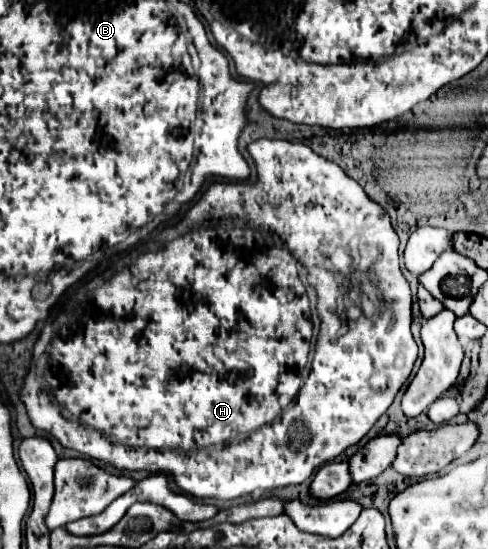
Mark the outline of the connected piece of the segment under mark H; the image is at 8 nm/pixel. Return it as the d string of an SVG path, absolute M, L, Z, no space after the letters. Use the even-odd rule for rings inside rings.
M280 139L257 140L257 142L249 144L249 154L257 164L257 174L259 174L255 184L245 184L245 182L211 184L211 188L207 188L207 192L201 196L201 200L191 208L191 214L185 216L185 220L193 222L191 230L185 232L185 236L179 236L161 246L151 242L149 250L145 254L141 254L137 260L133 260L133 264L129 268L117 272L111 280L105 280L101 286L95 286L93 290L89 290L89 286L85 286L79 294L75 294L75 298L69 298L69 302L65 304L61 314L55 320L45 324L45 328L37 340L35 356L49 356L49 358L35 362L35 370L31 370L31 374L27 374L25 386L21 390L21 400L27 406L27 414L33 422L33 426L55 436L65 448L73 448L89 458L109 462L119 470L173 472L177 486L195 498L233 500L233 498L239 498L245 494L253 494L255 490L271 490L271 488L279 488L279 486L289 486L289 484L303 484L313 474L315 468L331 462L331 458L345 452L345 448L357 444L371 430L371 426L391 406L395 394L399 392L403 382L409 378L411 368L417 360L417 344L411 334L411 290L409 290L405 276L399 270L399 262L397 262L399 238L389 222L389 214L377 202L373 202L363 192L363 188L353 178L349 178L337 164L325 160L323 156L315 154L311 148L307 148L301 143ZM343 236L371 236L375 240L375 244L379 246L379 260L373 264L375 271L370 273L370 278L377 284L381 306L379 306L379 312L375 314L375 318L365 320L369 324L359 322L359 330L349 330L345 334L347 350L349 350L345 360L343 362L313 362L311 372L303 386L301 376L307 366L313 326L309 322L309 300L305 294L305 286L299 280L297 260L293 256L297 256L301 262L305 262L307 274L319 272L323 254L337 248L337 244L343 244ZM197 452L215 454L215 460L193 460Z

